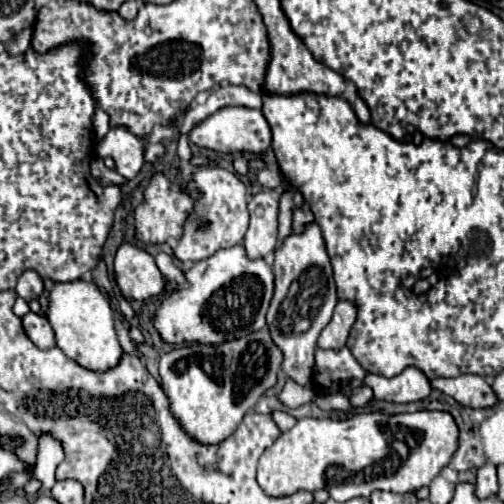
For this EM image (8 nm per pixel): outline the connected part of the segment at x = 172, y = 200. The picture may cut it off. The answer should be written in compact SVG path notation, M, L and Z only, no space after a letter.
M155 174L151 178L149 186L145 188L145 202L139 204L135 210L137 238L141 238L143 242L149 242L149 244L161 244L169 236L179 238L181 226L183 226L189 210L193 210L193 200L187 194L181 194L181 190L177 186L171 188L171 182L163 174Z

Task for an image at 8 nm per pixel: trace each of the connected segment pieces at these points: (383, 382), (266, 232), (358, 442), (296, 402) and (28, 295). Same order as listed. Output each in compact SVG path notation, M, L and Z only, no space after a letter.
M417 368L403 370L397 378L381 378L375 374L369 374L365 378L365 384L373 388L373 394L377 400L387 400L387 402L419 402L429 396L431 386L425 374Z
M263 190L255 194L249 202L251 224L243 238L245 252L251 260L265 258L277 246L277 226L279 226L279 198L283 190Z
M359 412L345 420L333 418L301 418L291 430L283 432L273 446L269 446L257 468L257 482L267 496L283 498L293 496L301 490L317 492L327 490L337 502L345 502L359 496L371 496L375 490L385 492L415 492L429 482L447 466L457 450L457 426L449 412L415 412L387 416L383 412Z
M287 380L281 394L277 396L281 404L285 404L287 408L299 408L301 404L305 402L311 402L315 400L315 392L311 388L303 388L303 386L297 386L297 382L293 380Z
M25 270L25 272L21 274L15 290L17 290L17 294L19 294L23 300L29 302L31 298L39 298L39 296L43 294L45 286L43 286L41 276L39 276L35 270Z

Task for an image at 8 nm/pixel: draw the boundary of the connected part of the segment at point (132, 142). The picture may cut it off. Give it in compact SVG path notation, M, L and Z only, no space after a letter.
M111 128L101 144L97 144L97 154L113 158L115 170L123 178L133 180L143 166L143 148L145 140L133 136L127 128Z

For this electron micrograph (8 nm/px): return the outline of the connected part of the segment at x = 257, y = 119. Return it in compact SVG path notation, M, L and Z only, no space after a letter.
M227 106L197 124L189 140L197 144L199 148L209 148L221 154L237 154L237 152L249 152L249 154L263 154L271 148L271 128L263 116L261 110L245 108L245 106Z

